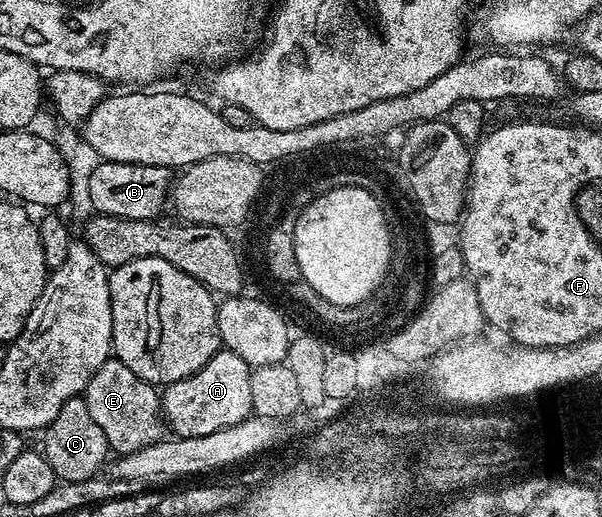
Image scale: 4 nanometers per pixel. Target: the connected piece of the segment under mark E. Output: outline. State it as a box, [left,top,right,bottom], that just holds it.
[85,359,165,455]

